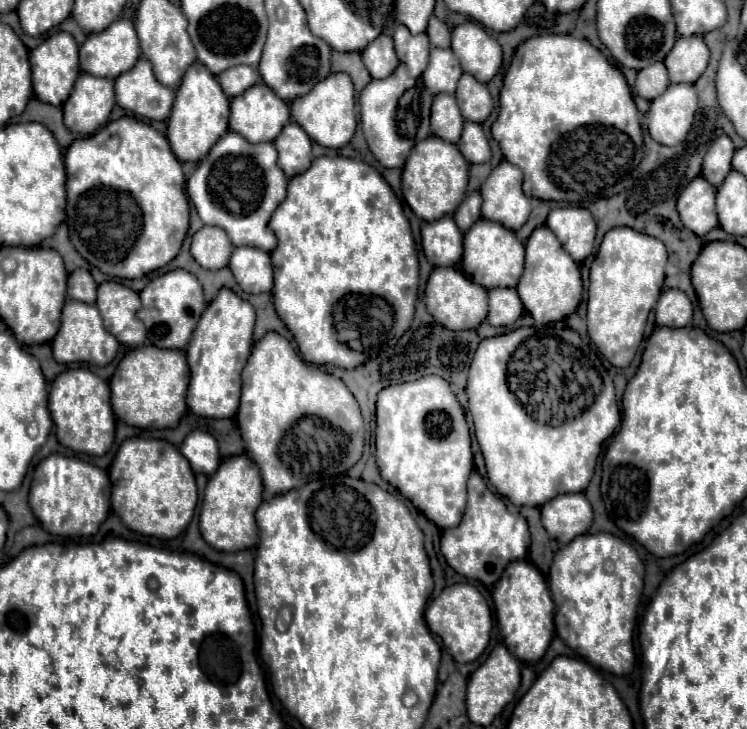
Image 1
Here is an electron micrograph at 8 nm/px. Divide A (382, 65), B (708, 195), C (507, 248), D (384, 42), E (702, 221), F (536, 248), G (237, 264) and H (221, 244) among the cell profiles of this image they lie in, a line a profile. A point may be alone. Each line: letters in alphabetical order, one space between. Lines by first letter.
A D
B E
C
F
G
H

